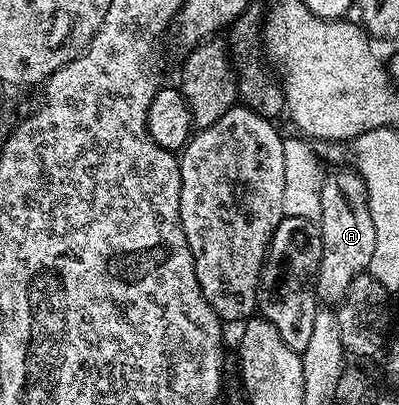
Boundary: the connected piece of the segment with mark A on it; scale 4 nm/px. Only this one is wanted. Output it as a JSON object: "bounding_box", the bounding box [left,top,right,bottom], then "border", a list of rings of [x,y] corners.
{"bounding_box":[315,168,375,306],"border":[[[349,168],[330,171],[321,191],[321,261],[315,289],[320,303],[325,306],[340,305],[351,282],[368,273],[371,257],[375,255],[375,222],[371,222],[365,180],[360,172]]]}

